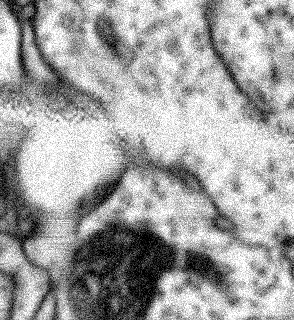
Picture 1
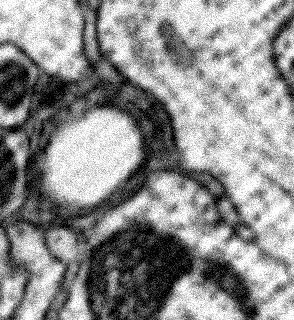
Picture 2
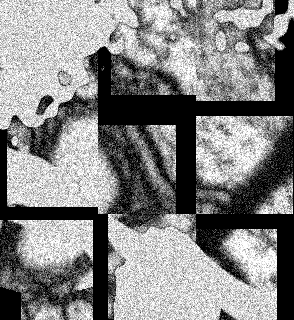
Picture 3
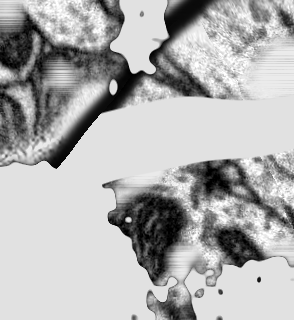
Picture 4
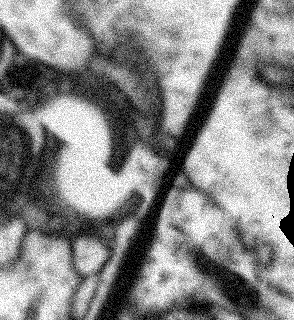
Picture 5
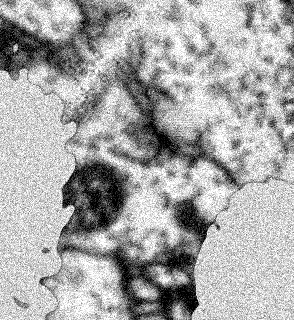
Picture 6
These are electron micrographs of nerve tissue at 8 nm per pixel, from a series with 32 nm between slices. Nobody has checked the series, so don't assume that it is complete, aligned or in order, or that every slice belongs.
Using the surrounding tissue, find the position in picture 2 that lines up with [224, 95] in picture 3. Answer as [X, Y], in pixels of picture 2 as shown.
[239, 101]

